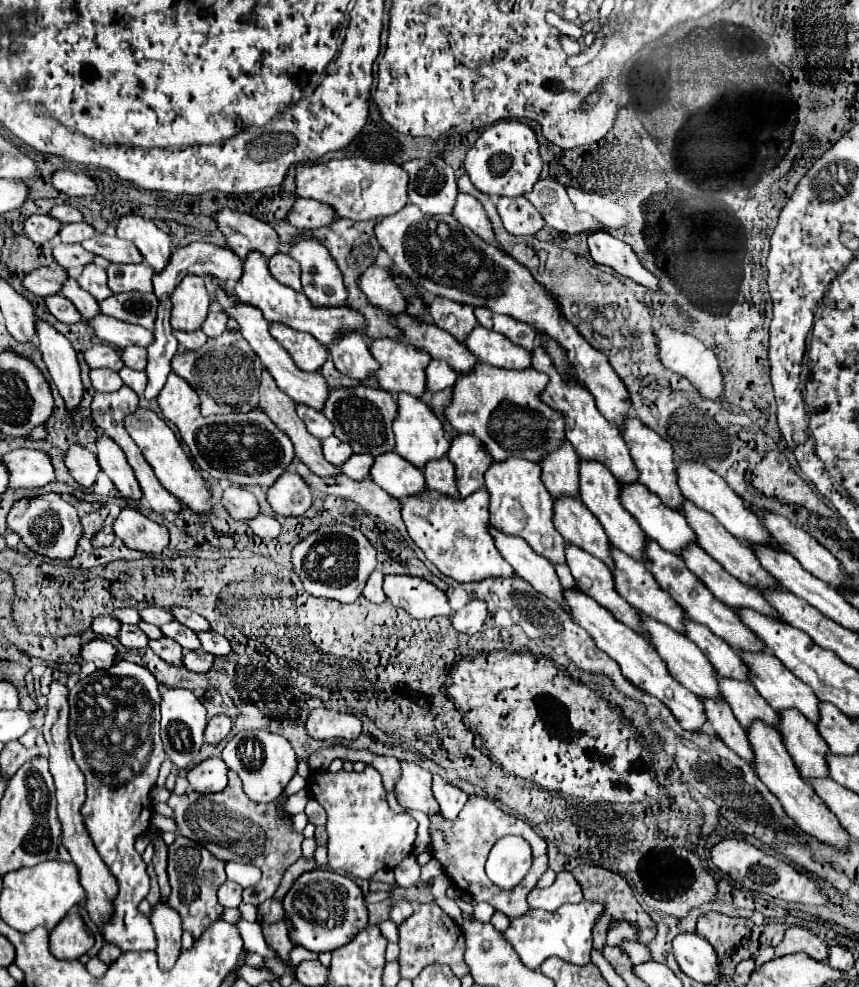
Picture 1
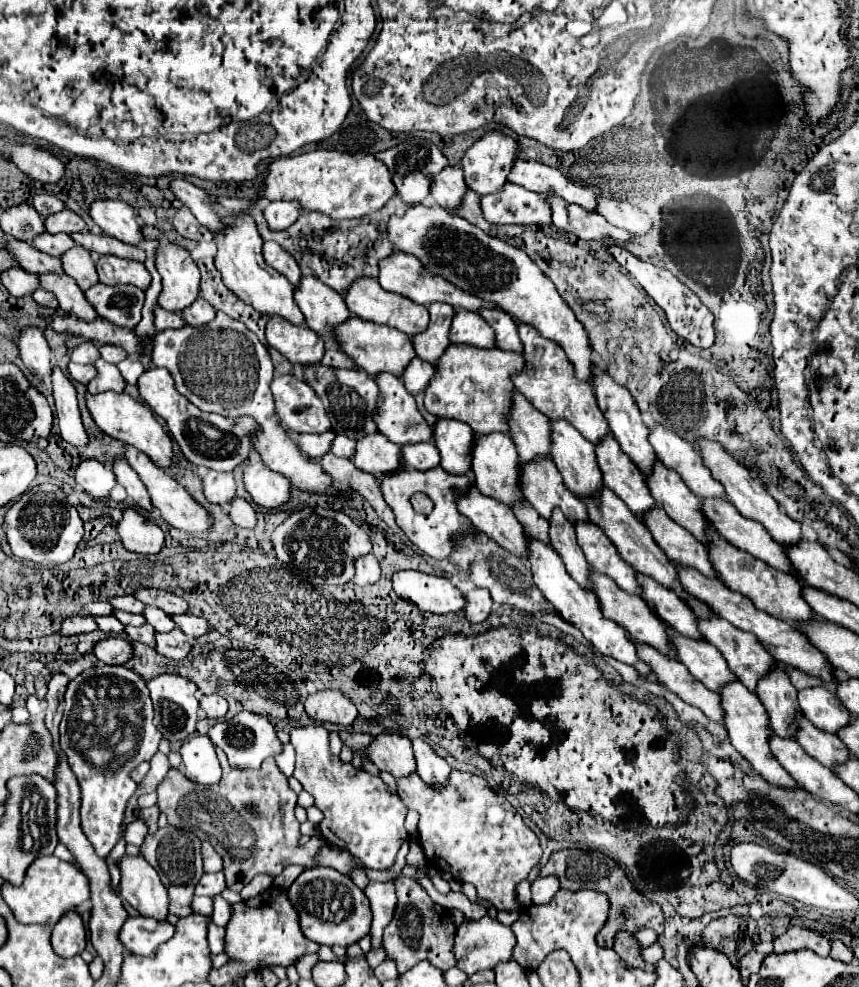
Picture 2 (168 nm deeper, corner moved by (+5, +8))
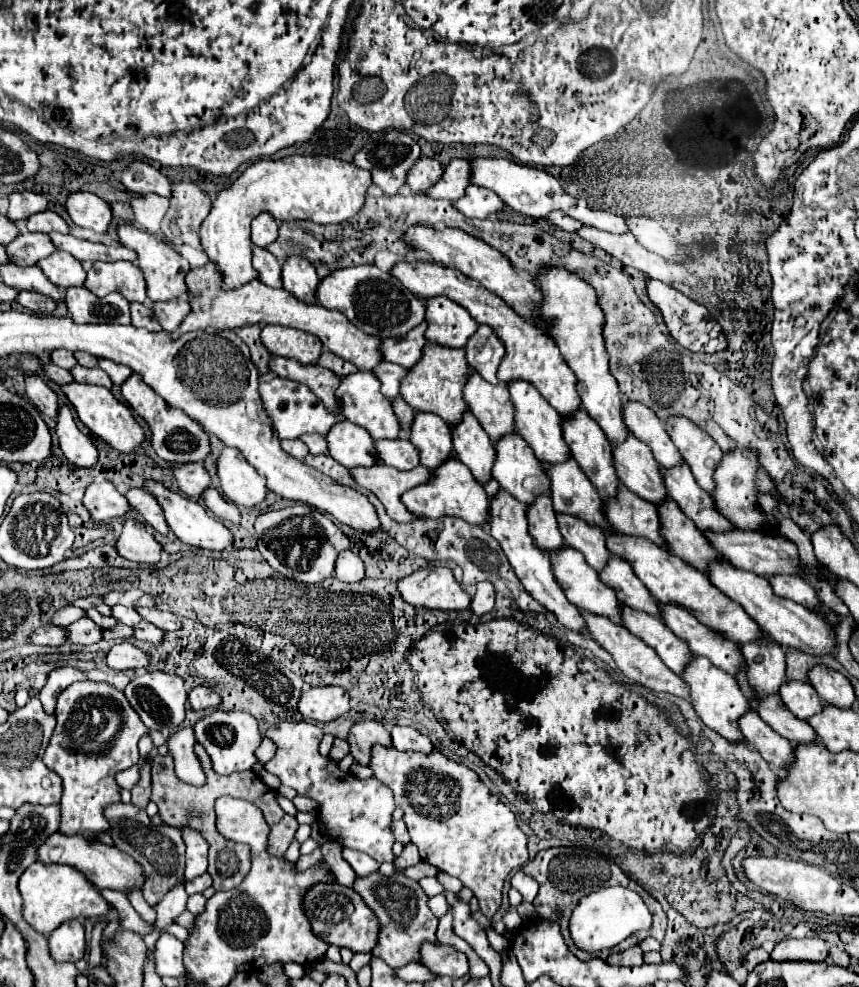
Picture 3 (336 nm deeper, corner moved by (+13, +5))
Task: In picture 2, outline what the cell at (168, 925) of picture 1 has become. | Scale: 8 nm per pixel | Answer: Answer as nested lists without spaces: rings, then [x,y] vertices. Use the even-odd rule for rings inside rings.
[[[125,855],[119,861],[121,867],[121,897],[131,903],[143,917],[167,921],[169,895],[157,875],[157,871],[141,857]]]

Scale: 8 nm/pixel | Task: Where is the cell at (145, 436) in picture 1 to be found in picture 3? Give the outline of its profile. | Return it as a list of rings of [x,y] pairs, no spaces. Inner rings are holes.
[[[71,382],[71,384],[65,384],[61,390],[63,390],[63,394],[69,398],[69,402],[75,406],[75,410],[77,410],[77,414],[79,414],[79,420],[81,420],[93,434],[97,434],[97,436],[103,438],[107,444],[111,444],[115,450],[119,450],[119,452],[133,452],[135,448],[141,446],[141,442],[143,442],[143,438],[145,438],[141,426],[135,422],[135,418],[133,418],[129,406],[123,404],[123,402],[119,402],[107,388]]]

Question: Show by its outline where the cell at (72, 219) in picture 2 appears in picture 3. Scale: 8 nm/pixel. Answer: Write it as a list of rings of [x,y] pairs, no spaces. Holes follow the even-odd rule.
[[[43,210],[43,212],[37,212],[33,216],[27,218],[27,230],[29,232],[61,232],[61,234],[69,234],[69,226],[67,222],[57,214],[57,212],[51,212],[51,210]]]

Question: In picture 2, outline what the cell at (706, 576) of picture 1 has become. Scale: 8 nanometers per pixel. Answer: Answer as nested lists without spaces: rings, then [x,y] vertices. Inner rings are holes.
[[[657,507],[655,511],[649,511],[643,521],[651,531],[655,543],[665,551],[665,555],[673,563],[681,567],[693,567],[705,577],[717,579],[717,575],[713,575],[709,555],[705,555],[705,545],[699,543],[681,525],[677,525],[661,507]]]

